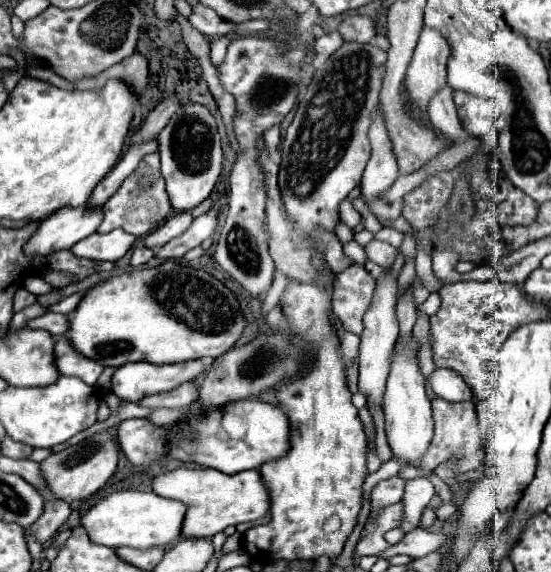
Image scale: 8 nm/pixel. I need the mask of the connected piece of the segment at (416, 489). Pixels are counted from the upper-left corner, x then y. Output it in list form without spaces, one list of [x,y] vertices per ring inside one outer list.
[[[429,478],[407,480],[405,496],[403,496],[403,504],[405,504],[405,518],[401,522],[403,532],[411,532],[413,528],[419,526],[423,508],[429,504],[431,498],[433,498],[433,484],[429,482]]]

